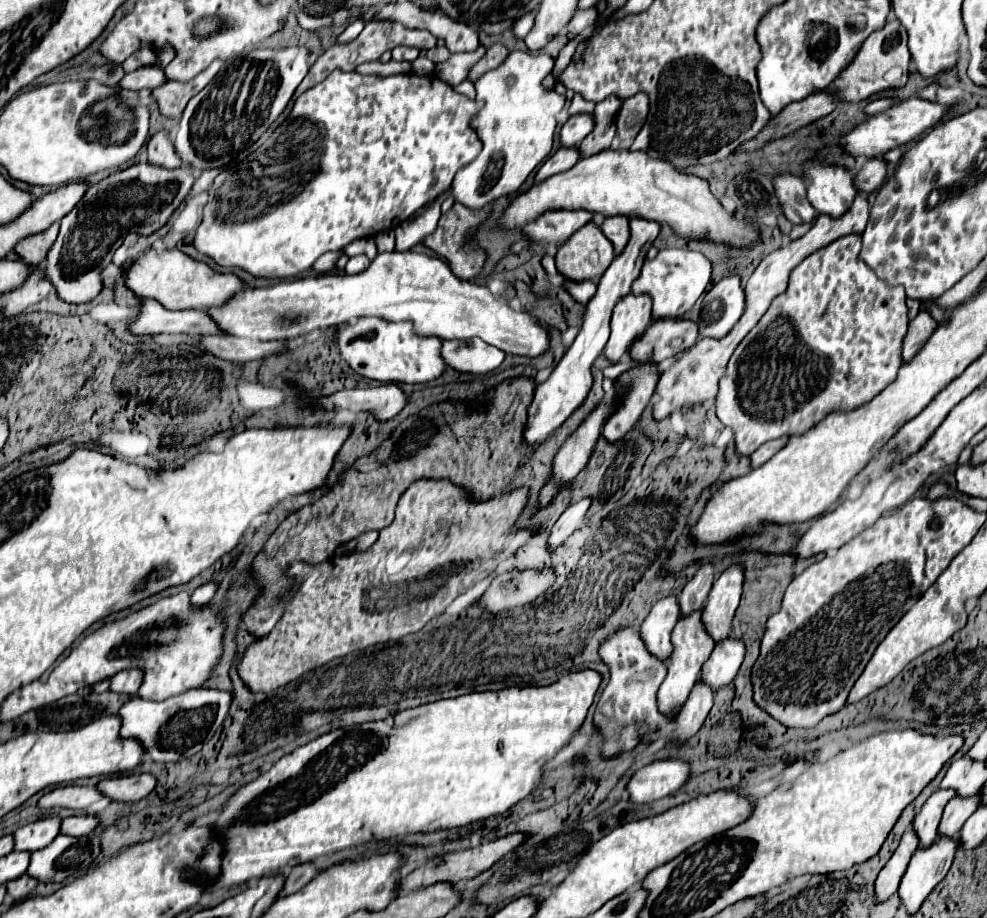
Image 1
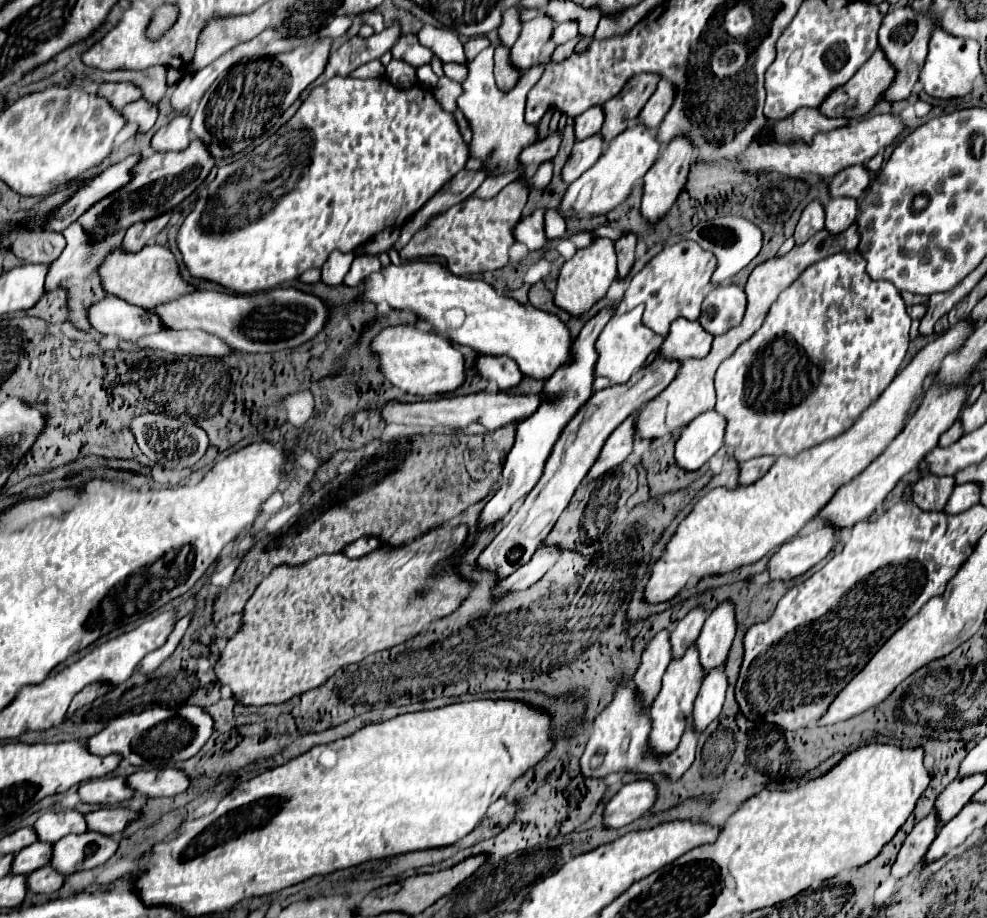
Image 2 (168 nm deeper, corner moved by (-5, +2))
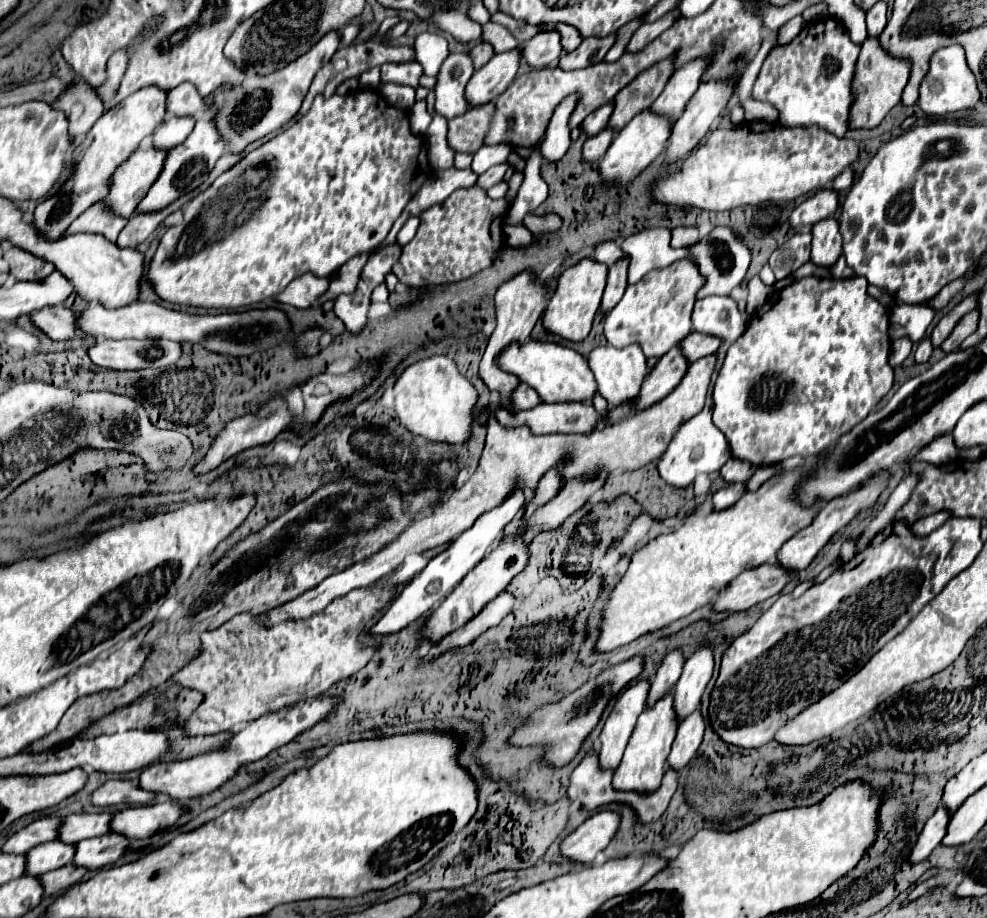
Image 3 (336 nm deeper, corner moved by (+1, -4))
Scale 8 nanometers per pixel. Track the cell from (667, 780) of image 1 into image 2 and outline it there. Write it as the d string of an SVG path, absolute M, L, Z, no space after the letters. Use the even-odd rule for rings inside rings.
M635 780L625 784L607 804L603 824L609 828L625 826L647 814L657 802L657 784L653 780Z

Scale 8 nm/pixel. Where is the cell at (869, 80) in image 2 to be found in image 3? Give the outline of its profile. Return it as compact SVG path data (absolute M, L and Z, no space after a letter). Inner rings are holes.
M867 38L861 46L861 54L857 60L855 68L855 78L853 78L853 94L855 94L855 104L851 106L851 128L875 128L887 112L901 102L901 92L907 86L911 74L911 62L905 58L891 56L877 38Z

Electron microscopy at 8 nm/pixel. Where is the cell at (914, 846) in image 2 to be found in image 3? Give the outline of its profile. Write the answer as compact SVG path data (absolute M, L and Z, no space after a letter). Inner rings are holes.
M939 806L935 810L935 814L927 820L923 832L919 834L911 854L909 854L909 860L911 862L921 862L925 860L943 840L943 836L947 834L947 824L949 824L949 818L951 818L951 812L947 810L947 806Z

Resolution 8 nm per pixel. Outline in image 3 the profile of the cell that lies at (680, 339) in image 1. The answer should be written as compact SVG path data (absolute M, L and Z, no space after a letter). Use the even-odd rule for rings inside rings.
M691 332L687 338L683 338L683 342L679 344L685 358L689 362L695 362L703 356L715 354L717 348L721 346L721 338L713 338L711 334L701 334L701 332Z

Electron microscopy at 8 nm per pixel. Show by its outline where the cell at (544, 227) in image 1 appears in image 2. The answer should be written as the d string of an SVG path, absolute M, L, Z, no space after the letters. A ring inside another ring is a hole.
M631 124L625 132L621 132L617 138L609 142L607 150L601 154L601 158L597 160L593 168L589 168L579 180L569 184L559 206L561 216L563 218L569 218L569 216L591 218L591 216L611 212L629 196L633 182L645 176L645 172L655 162L657 152L659 152L659 142L655 140L655 136L645 126Z

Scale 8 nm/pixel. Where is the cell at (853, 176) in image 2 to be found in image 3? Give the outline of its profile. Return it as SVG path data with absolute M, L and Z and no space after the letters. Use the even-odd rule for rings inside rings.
M819 190L811 198L807 198L803 204L799 204L793 214L789 216L789 228L801 228L801 226L813 226L823 218L833 216L837 208L837 192L835 190Z

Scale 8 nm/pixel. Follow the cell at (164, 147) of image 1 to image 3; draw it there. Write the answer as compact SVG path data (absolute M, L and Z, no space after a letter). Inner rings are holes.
M167 116L153 134L153 146L163 150L173 148L191 134L193 126L195 126L193 116Z

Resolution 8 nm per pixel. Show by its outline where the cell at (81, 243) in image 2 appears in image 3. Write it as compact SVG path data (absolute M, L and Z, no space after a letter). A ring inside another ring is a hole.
M97 202L69 226L67 234L93 232L93 234L103 234L107 240L115 242L119 232L125 228L125 222L127 218L113 214L109 206L105 206L105 202Z

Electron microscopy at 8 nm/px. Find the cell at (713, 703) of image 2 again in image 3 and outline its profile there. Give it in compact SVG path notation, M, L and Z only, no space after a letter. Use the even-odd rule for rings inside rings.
M699 710L681 722L673 748L671 748L671 754L667 756L669 770L681 772L691 762L691 758L697 754L697 748L703 740L703 730L705 730L705 722L703 722L703 716Z

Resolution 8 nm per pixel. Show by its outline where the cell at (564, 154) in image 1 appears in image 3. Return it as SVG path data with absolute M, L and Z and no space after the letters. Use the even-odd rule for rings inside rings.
M607 126L607 128L601 130L597 136L587 138L587 142L585 142L585 146L583 146L583 158L585 158L587 162L595 162L597 158L601 158L601 156L607 152L607 148L611 146L615 134L617 134L617 132Z

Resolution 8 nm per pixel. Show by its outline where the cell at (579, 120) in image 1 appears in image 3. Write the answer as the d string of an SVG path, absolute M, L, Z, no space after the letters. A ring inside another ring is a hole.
M607 102L605 106L597 108L593 114L589 114L589 116L583 120L583 132L589 134L589 136L599 134L599 132L607 126L611 114L613 114L613 102Z

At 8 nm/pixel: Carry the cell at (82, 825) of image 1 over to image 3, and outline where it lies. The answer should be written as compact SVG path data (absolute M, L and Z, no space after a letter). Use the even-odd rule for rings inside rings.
M163 802L149 804L141 808L127 808L117 812L111 820L111 830L125 834L129 840L149 838L155 832L177 826L177 820L187 812L183 802Z

